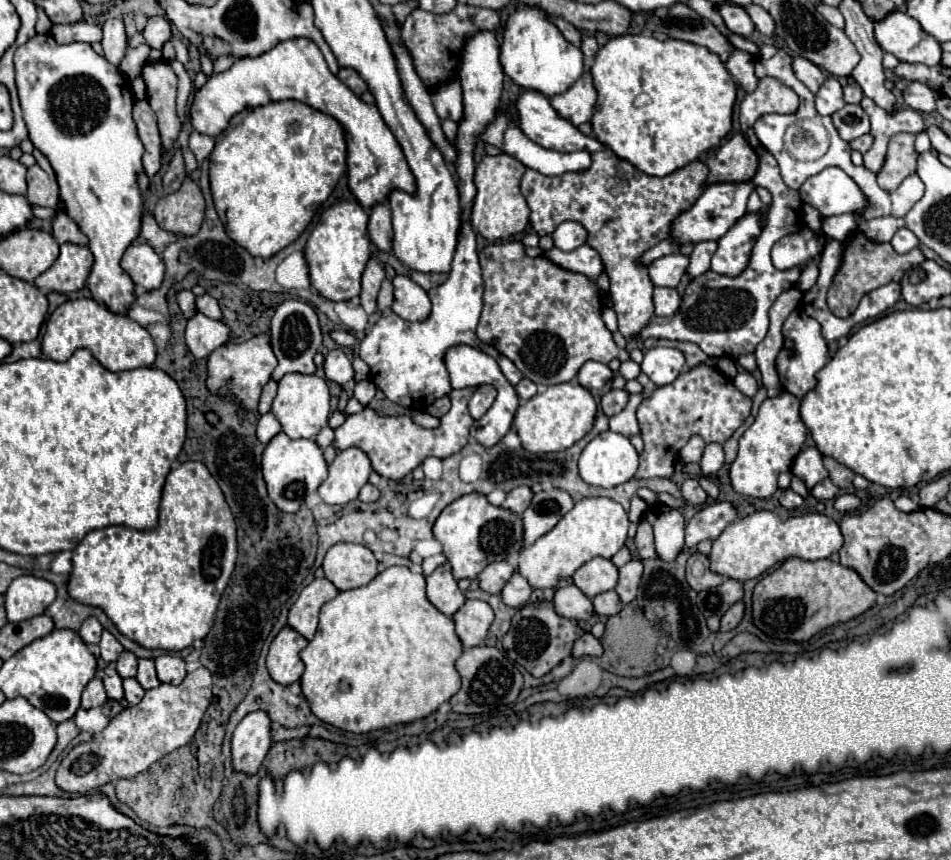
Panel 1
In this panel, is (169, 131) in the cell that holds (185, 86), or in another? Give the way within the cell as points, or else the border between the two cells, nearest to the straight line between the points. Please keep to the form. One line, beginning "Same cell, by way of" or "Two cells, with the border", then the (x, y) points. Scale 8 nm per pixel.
Two cells, with the border (169, 63), (171, 65), (171, 68), (177, 73), (178, 77), (176, 111), (178, 114), (178, 118), (180, 119), (180, 122), (182, 122), (182, 124)

